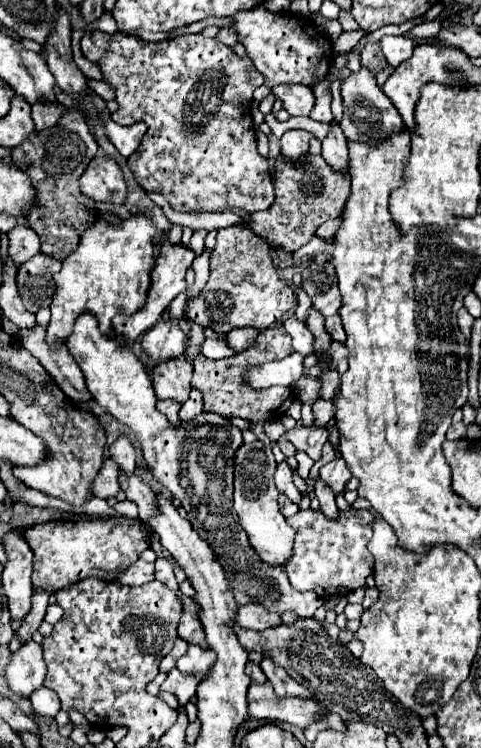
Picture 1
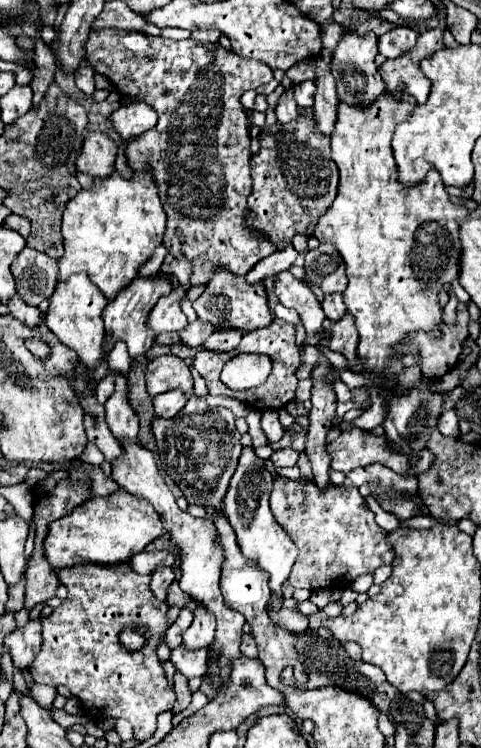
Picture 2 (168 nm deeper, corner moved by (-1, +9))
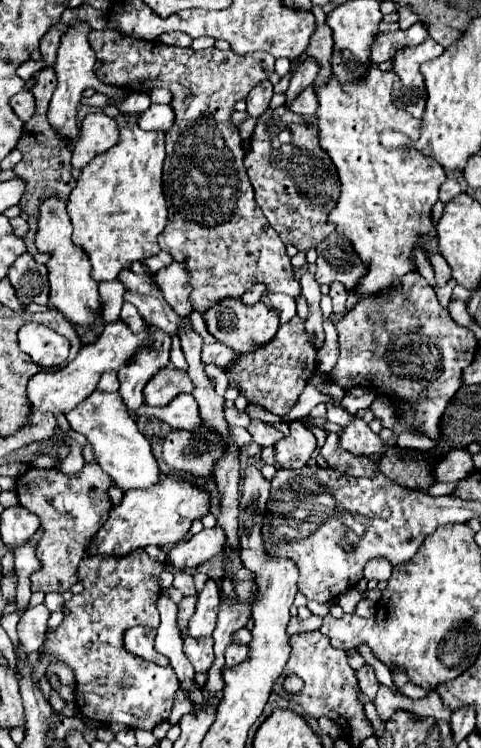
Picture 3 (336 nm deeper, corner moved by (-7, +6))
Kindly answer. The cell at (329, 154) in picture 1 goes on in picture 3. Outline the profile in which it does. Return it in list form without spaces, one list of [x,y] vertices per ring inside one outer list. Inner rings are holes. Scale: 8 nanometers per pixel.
[[[317,25],[317,29],[313,31],[313,35],[309,39],[307,53],[309,53],[309,57],[317,57],[317,63],[321,65],[315,85],[325,85],[325,81],[329,81],[329,77],[331,77],[329,61],[331,61],[331,53],[333,53],[333,37],[331,37],[329,25]]]

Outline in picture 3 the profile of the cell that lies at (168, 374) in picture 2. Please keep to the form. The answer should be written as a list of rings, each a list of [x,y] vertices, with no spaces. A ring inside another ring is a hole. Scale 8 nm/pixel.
[[[161,369],[143,389],[145,405],[151,407],[165,407],[169,401],[173,401],[179,393],[193,391],[193,383],[189,381],[189,375],[185,371],[177,369]]]

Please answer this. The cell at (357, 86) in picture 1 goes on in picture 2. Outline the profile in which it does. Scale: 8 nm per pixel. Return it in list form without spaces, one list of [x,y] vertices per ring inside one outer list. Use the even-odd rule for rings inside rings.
[[[347,28],[343,40],[337,44],[337,50],[333,52],[331,60],[331,72],[337,80],[337,94],[339,100],[353,106],[353,108],[367,108],[371,106],[381,94],[385,94],[385,82],[379,74],[379,68],[375,66],[375,56],[377,56],[377,38],[375,34],[367,36],[357,36],[355,30]]]

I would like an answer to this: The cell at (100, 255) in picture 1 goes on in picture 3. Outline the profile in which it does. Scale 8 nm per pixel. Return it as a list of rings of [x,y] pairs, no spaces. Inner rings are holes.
[[[121,113],[115,117],[121,135],[117,145],[95,155],[91,163],[81,169],[77,185],[67,201],[67,211],[75,227],[73,243],[87,253],[95,281],[117,279],[119,271],[127,269],[131,261],[141,261],[161,251],[157,235],[167,223],[161,181],[165,133],[143,131],[137,125],[139,117],[141,113]]]

